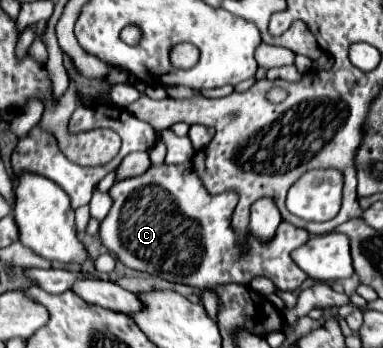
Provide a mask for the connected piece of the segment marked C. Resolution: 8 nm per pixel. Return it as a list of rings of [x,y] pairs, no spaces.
[[[179,164],[179,166],[151,166],[145,174],[127,178],[123,182],[113,184],[109,190],[113,198],[113,206],[103,218],[99,226],[99,240],[105,248],[109,248],[125,266],[165,278],[169,282],[181,282],[189,286],[197,286],[201,290],[215,288],[219,284],[249,284],[255,276],[269,278],[279,290],[295,290],[303,284],[307,274],[295,266],[291,252],[303,246],[309,240],[309,232],[303,228],[295,228],[287,222],[283,222],[275,234],[275,238],[267,244],[259,244],[251,234],[247,234],[249,252],[241,254],[237,248],[237,236],[231,232],[231,214],[239,202],[239,194],[235,190],[227,190],[223,194],[211,196],[197,174],[191,170],[191,164]]]

